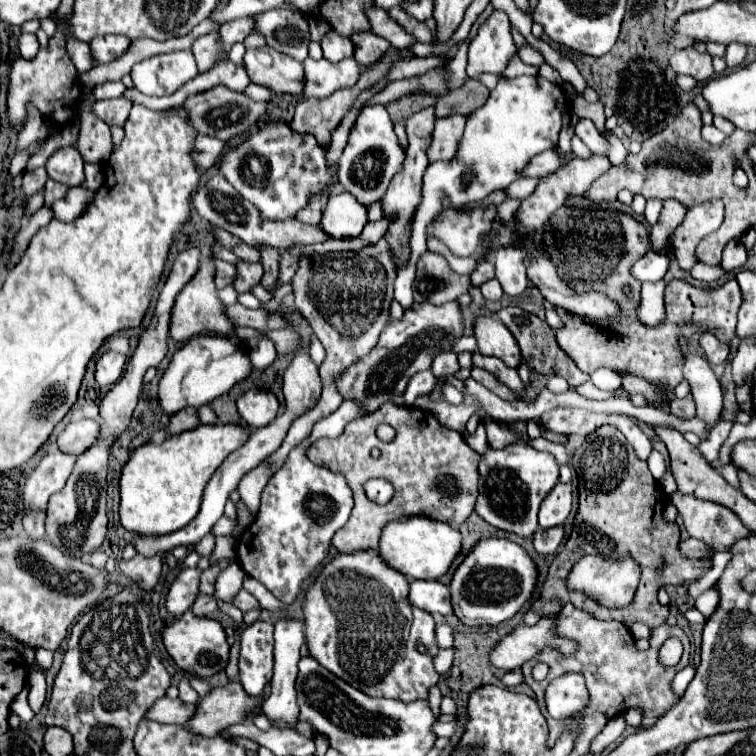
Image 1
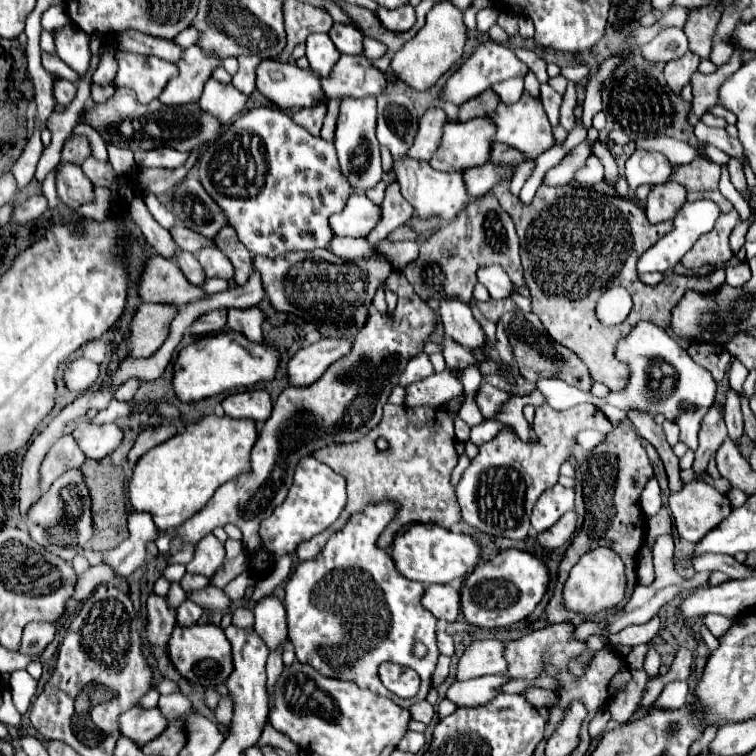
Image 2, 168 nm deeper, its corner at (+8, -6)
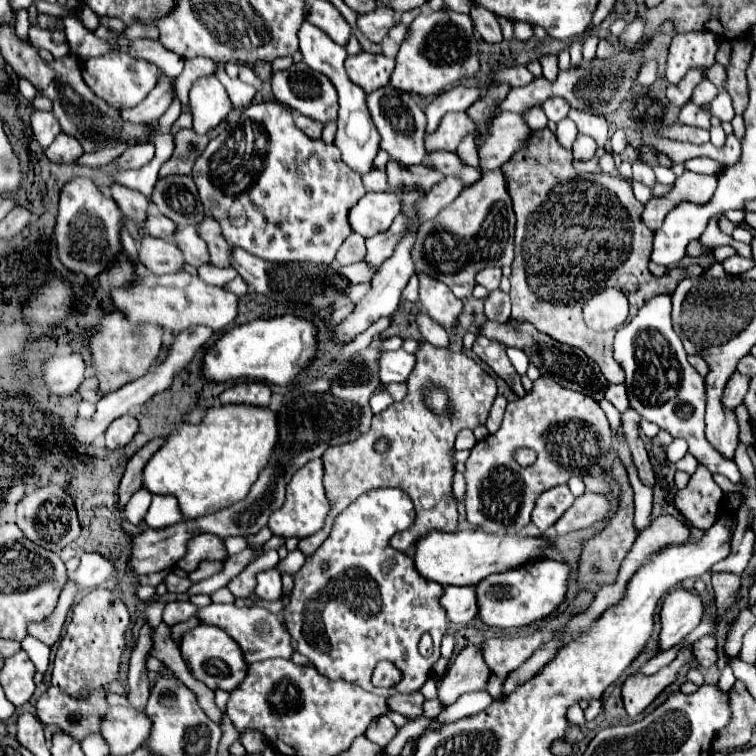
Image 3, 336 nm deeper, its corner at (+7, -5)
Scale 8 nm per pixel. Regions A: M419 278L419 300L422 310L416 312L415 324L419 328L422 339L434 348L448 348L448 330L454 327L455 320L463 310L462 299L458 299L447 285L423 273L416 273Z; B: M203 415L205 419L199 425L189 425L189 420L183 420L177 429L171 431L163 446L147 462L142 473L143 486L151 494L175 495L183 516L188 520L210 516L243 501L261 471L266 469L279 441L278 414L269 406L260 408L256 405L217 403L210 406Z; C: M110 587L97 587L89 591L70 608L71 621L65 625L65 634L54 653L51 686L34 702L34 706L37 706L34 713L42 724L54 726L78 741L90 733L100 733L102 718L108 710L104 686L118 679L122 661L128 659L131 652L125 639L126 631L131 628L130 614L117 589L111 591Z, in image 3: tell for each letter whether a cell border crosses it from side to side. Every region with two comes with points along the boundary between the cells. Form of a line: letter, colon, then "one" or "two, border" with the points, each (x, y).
A: two, border (422, 310), (435, 320), (447, 330)
B: one
C: one

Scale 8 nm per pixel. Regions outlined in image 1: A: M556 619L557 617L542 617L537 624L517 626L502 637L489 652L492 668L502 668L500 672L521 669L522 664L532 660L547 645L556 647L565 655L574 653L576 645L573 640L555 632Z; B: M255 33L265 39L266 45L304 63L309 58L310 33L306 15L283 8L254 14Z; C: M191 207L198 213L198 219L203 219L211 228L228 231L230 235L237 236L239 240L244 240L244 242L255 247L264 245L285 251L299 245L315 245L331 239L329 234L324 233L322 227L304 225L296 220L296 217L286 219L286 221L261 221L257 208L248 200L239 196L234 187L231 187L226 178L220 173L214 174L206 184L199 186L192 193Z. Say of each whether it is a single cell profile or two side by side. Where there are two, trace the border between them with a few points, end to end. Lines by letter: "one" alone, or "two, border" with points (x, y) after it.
A: one
B: one
C: one

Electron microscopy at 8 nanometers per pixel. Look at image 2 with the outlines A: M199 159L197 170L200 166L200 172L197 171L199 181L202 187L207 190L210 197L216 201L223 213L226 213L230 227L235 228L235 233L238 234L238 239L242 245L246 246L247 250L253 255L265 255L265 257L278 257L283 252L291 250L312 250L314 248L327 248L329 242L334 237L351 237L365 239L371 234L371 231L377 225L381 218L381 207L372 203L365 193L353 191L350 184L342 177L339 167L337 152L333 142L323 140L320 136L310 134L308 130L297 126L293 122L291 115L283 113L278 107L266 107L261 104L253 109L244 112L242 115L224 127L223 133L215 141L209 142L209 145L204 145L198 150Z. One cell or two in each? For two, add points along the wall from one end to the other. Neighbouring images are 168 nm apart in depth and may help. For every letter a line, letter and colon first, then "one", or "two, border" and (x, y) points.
A: two, border (352, 190), (345, 199), (341, 210), (334, 212), (328, 218), (329, 227), (335, 236)

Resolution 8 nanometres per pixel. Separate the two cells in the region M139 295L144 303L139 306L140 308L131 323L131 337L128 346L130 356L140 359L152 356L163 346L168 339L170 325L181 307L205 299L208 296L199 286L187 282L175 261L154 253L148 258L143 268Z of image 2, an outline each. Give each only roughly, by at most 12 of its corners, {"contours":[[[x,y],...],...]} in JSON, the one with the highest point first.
{"contours":[[[152,254],[143,268],[144,303],[179,308],[208,295],[175,261]],[[143,303],[131,323],[130,356],[152,356],[180,308]]]}

